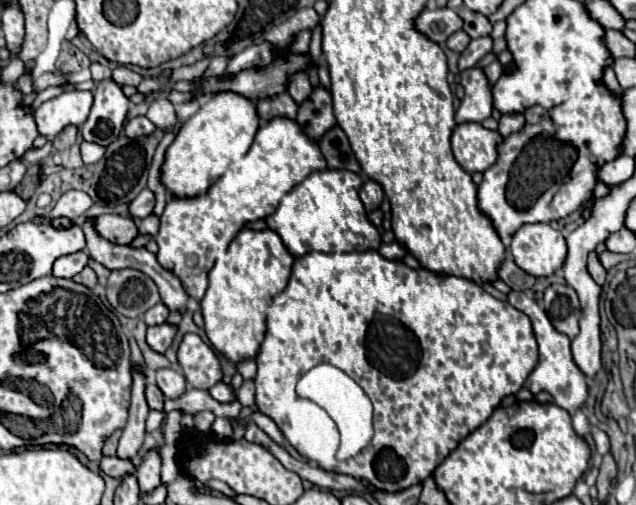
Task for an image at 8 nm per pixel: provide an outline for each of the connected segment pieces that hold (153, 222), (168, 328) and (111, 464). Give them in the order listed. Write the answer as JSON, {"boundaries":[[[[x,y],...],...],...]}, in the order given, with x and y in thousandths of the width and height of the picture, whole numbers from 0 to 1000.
{"boundaries":[[[[237,424],[237,428],[225,432],[225,436],[219,436],[219,440],[215,440],[215,451],[219,451],[222,463],[237,463],[237,467],[244,467],[244,463],[250,459],[250,428],[247,428],[247,424]]],[[[247,642],[247,646],[234,646],[231,650],[231,681],[244,693],[244,697],[259,697],[272,669],[278,661],[278,646],[275,642]]],[[[162,903],[159,907],[159,931],[168,935],[171,943],[193,943],[193,939],[209,939],[212,935],[206,915],[203,911],[187,911],[187,903]]]]}

